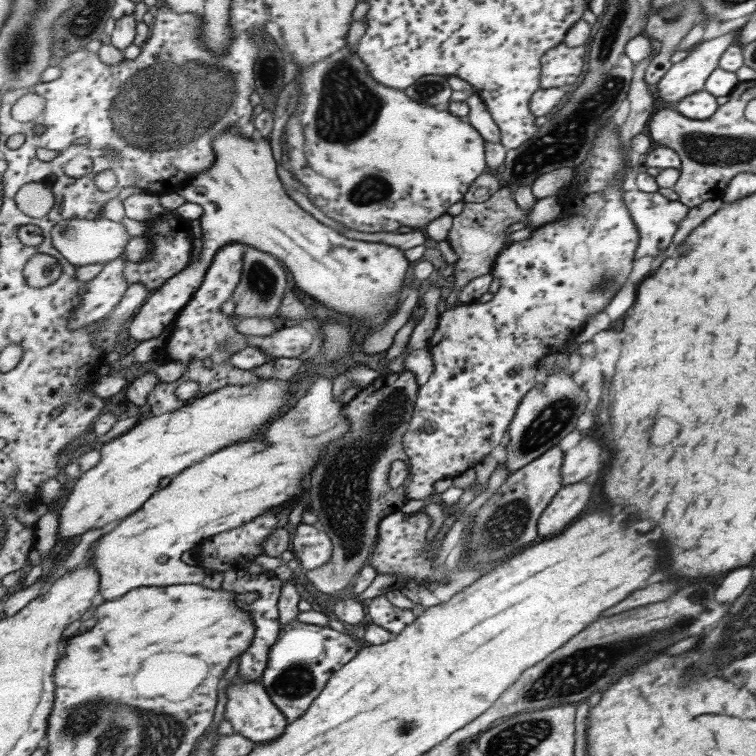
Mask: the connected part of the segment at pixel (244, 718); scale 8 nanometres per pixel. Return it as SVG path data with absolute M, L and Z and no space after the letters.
M239 672L230 680L226 688L226 711L224 719L231 723L233 730L240 733L245 738L249 738L253 743L274 743L283 736L290 726L290 721L286 714L271 700L270 692L267 692L265 685L261 681L247 680Z

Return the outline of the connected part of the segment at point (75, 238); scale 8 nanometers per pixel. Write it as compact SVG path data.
M102 217L95 220L63 220L54 227L52 232L53 248L76 267L107 264L120 258L131 239L127 228L123 224Z

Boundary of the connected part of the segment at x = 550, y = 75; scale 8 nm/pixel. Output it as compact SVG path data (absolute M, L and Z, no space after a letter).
M587 41L576 47L561 43L545 52L541 56L542 88L574 87L575 82L580 82L588 46Z

